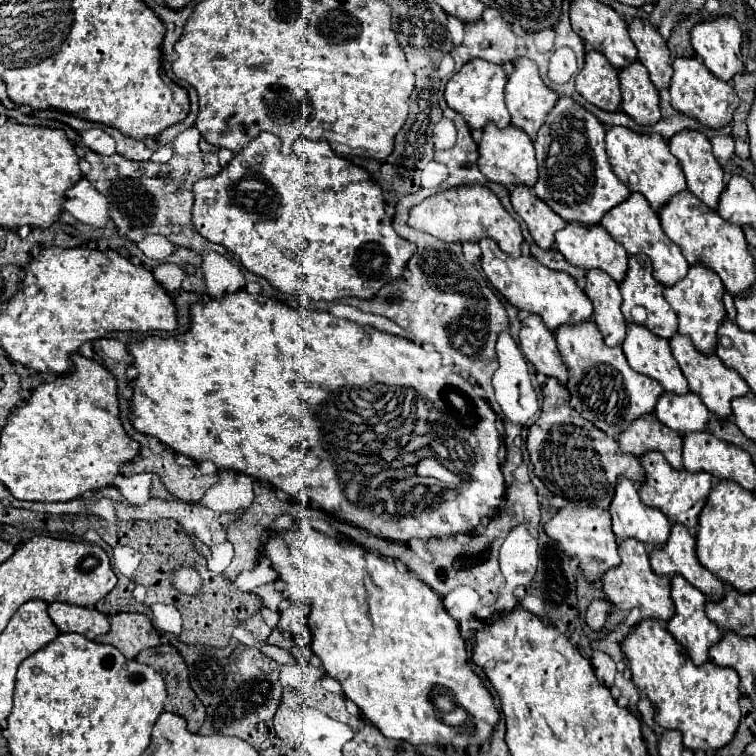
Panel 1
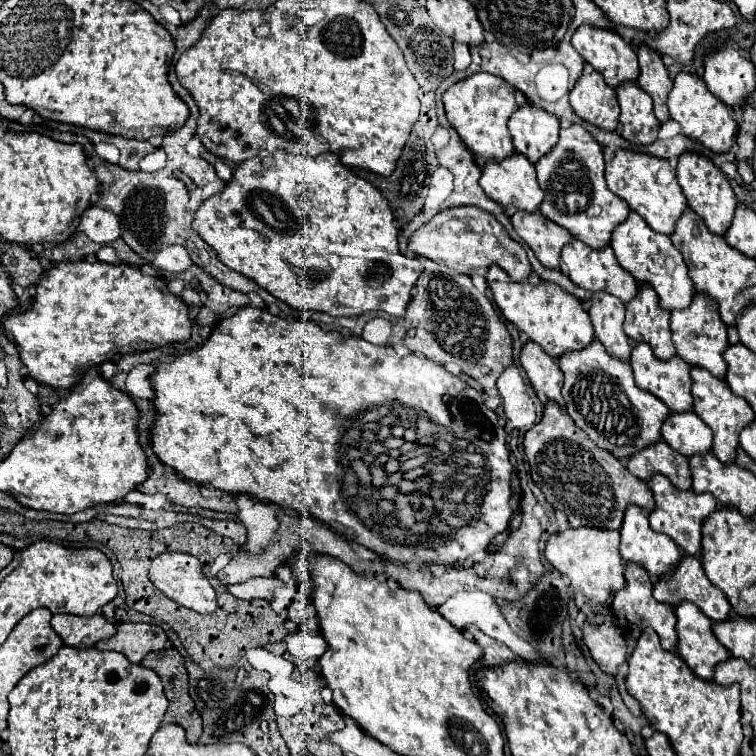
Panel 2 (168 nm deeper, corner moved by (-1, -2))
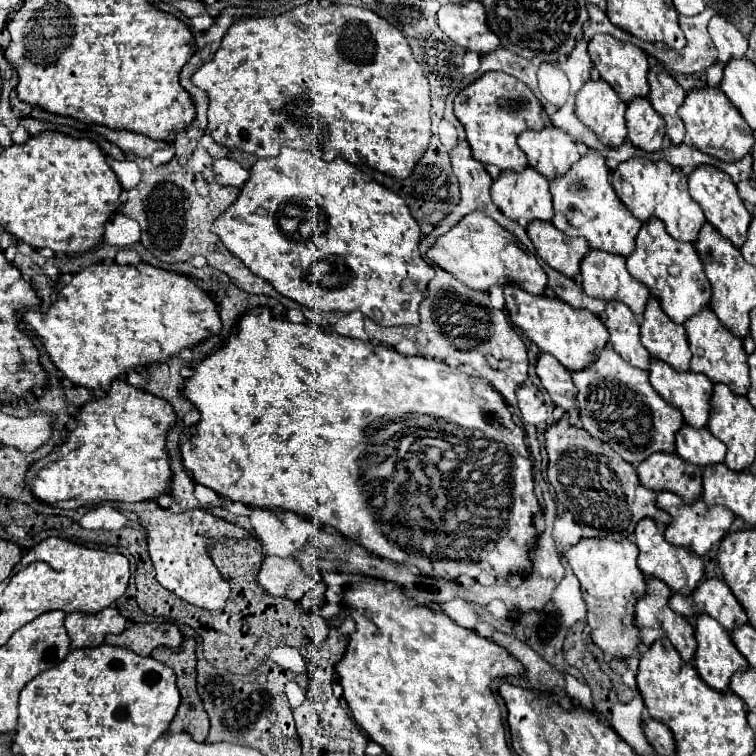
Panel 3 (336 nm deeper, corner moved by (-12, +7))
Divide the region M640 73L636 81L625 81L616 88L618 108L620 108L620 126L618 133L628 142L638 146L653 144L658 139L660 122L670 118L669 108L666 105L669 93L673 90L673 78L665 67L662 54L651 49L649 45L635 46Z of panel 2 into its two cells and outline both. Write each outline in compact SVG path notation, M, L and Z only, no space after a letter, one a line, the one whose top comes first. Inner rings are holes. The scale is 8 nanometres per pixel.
M639 44L635 48L640 70L636 83L651 96L655 116L659 122L665 122L670 118L666 102L673 90L674 80L661 59L662 54L651 49L649 45Z
M625 81L616 88L616 94L620 108L618 133L638 146L653 144L658 139L660 122L649 93L636 81Z

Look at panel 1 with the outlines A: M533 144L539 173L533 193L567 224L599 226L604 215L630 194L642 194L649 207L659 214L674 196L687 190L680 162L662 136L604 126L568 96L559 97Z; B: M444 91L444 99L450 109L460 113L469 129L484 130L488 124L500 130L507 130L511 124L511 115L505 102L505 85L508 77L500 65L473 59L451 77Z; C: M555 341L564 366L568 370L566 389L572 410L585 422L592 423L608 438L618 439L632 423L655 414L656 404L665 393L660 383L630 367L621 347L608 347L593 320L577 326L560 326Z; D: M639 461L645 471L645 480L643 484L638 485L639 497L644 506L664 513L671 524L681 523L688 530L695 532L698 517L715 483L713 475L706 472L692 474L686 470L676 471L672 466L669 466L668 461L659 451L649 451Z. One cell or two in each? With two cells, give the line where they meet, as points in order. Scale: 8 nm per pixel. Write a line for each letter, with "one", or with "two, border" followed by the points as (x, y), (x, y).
A: two, border (608, 127), (604, 136), (604, 150), (607, 155), (607, 161), (611, 171), (631, 193)
B: one
C: one
D: one

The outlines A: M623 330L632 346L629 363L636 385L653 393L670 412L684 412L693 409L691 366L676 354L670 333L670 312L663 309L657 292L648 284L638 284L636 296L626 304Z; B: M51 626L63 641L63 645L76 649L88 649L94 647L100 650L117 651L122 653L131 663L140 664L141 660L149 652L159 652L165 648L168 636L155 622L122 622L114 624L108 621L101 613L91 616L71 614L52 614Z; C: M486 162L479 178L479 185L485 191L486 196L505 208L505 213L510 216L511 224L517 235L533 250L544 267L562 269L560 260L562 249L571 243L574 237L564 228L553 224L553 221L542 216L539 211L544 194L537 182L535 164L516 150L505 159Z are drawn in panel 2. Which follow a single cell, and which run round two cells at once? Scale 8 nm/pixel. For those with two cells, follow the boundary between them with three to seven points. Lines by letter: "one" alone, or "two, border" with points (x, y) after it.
A: two, border (633, 343), (643, 340), (651, 347), (652, 352), (661, 359), (667, 359), (676, 354)
B: two, border (116, 624), (115, 631), (111, 636), (101, 639), (93, 645)
C: two, border (538, 208), (531, 211), (518, 210), (510, 216)

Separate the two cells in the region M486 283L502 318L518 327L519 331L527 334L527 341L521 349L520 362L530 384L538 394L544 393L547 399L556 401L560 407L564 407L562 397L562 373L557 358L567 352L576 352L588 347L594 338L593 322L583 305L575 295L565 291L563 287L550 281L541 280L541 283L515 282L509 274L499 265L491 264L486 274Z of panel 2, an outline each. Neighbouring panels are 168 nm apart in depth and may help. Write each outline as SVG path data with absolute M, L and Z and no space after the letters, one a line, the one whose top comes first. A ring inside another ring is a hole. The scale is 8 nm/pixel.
M491 264L486 274L486 283L502 318L527 334L551 357L559 358L567 352L576 352L588 347L594 338L593 322L575 295L550 281L541 283L515 282L499 265Z
M531 340L523 345L520 354L521 369L526 372L534 391L537 394L541 391L547 399L556 401L560 407L564 407L562 397L564 374L557 358L546 354L538 343Z

